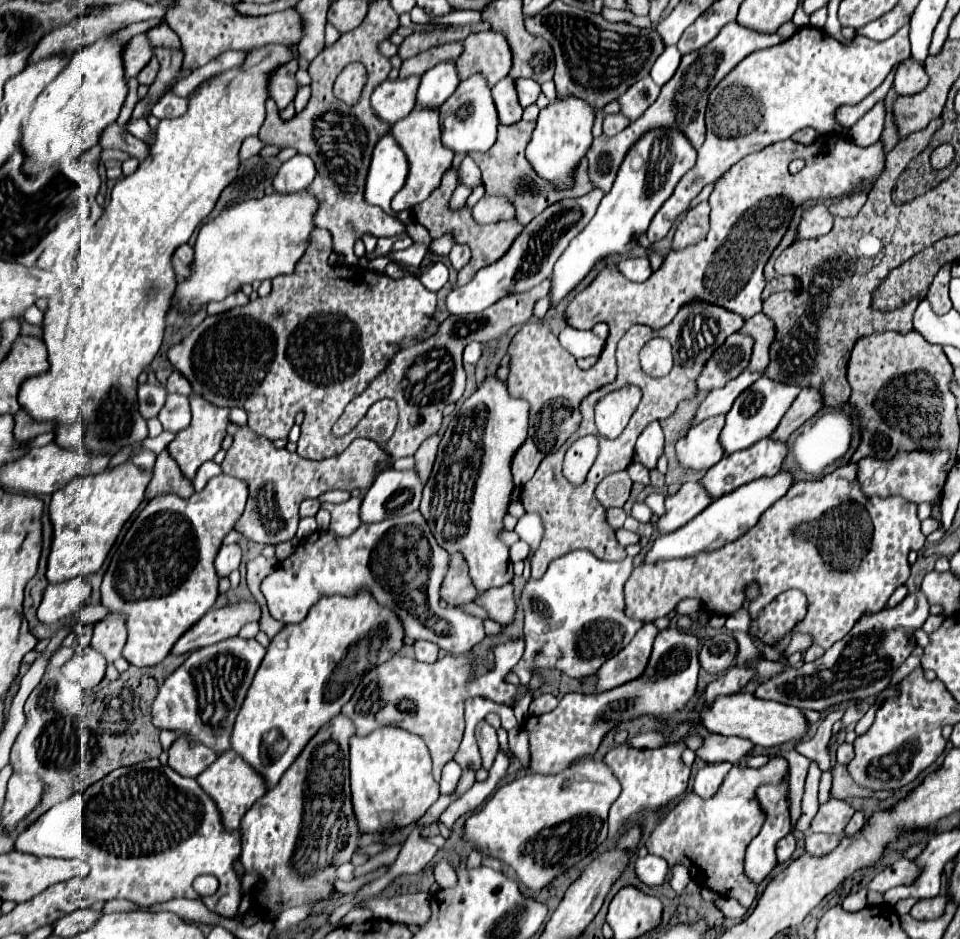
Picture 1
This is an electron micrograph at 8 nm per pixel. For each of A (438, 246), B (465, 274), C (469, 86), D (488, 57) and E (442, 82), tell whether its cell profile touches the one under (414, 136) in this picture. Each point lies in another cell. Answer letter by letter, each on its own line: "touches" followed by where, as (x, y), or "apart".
A: apart
B: touches (433, 190)
C: touches (441, 134)
D: apart
E: touches (426, 106)

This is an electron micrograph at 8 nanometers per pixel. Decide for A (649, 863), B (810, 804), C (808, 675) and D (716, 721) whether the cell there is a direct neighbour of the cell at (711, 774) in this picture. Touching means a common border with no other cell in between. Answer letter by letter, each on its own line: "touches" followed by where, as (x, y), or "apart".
A: apart
B: apart
C: apart
D: apart

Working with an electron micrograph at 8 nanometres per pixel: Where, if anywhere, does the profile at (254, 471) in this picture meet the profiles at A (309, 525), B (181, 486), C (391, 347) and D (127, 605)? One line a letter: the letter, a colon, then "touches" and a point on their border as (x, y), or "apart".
A: touches (297, 527)
B: apart
C: touches (342, 451)
D: touches (247, 494)

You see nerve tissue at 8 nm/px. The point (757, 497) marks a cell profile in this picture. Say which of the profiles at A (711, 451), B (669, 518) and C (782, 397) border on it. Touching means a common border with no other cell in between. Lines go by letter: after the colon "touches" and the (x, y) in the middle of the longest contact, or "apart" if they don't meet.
A: apart
B: touches (690, 519)
C: apart

